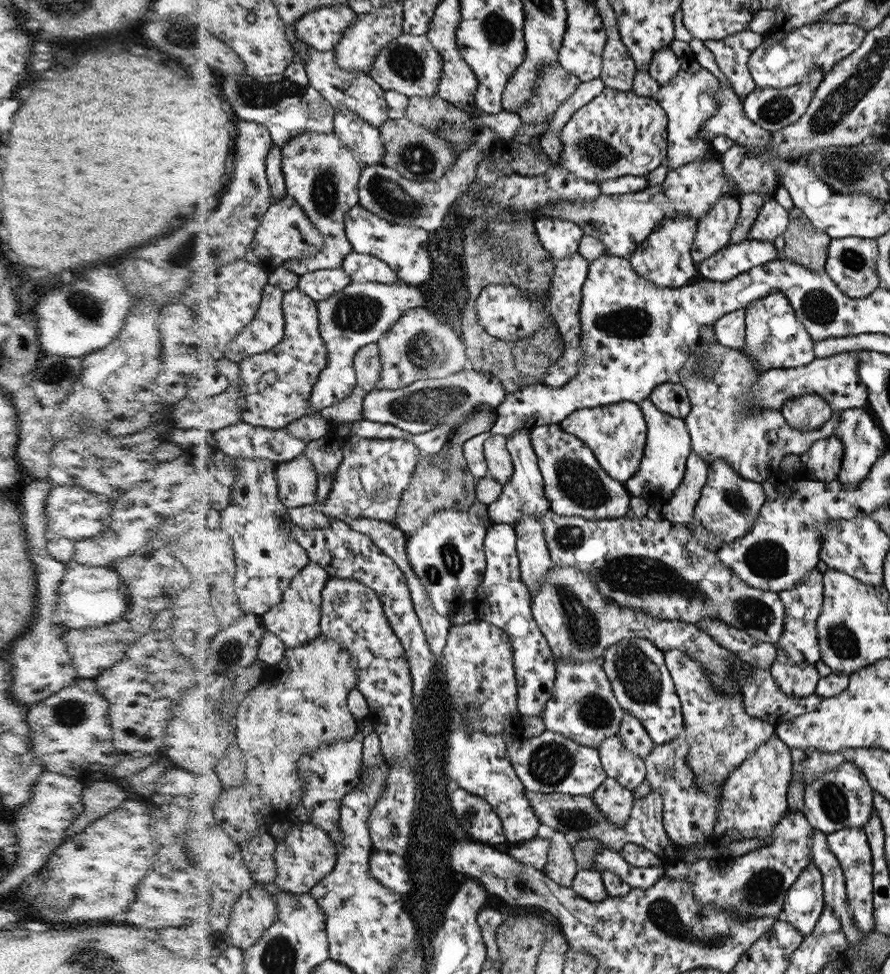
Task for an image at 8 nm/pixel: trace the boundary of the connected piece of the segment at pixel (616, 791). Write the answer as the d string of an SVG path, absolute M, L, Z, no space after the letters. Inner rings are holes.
M608 778L592 796L594 803L600 807L602 815L609 822L613 822L616 826L625 826L635 805L632 791Z

